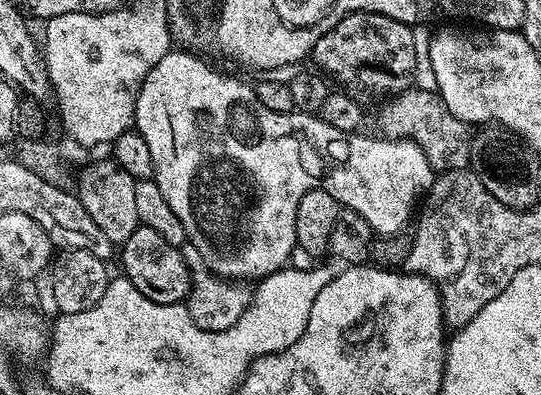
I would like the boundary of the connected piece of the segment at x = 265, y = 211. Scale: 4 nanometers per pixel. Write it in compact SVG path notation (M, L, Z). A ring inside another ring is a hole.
M171 49L160 61L156 61L154 68L144 77L140 93L136 97L136 109L134 110L133 126L142 134L144 141L148 141L148 150L152 152L152 161L156 172L156 182L160 193L164 193L164 201L168 201L168 209L180 217L180 225L184 225L186 242L196 245L200 249L200 255L204 261L208 261L208 267L218 275L223 275L230 279L241 279L243 281L261 281L266 275L271 275L273 271L280 271L287 266L289 257L293 251L296 251L296 240L294 230L296 229L296 205L304 193L308 193L317 187L322 191L327 191L335 196L339 204L347 208L354 209L360 206L361 214L367 216L376 228L379 236L396 235L403 230L402 227L411 219L416 211L416 204L429 191L433 185L436 172L431 167L428 157L417 147L411 139L388 139L377 137L378 139L369 139L366 133L340 133L340 129L332 129L316 115L301 115L300 112L293 110L288 113L272 113L272 109L264 109L258 106L258 98L253 91L251 84L233 83L226 75L218 75L214 67L209 67L202 59L197 59L194 55L189 55L186 51ZM346 175L350 175L350 187L342 191L342 182Z

